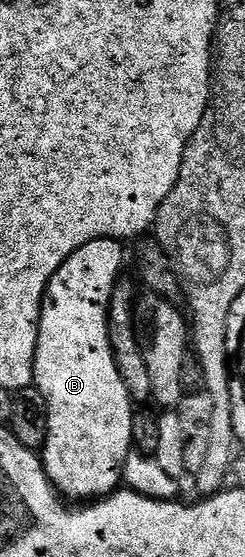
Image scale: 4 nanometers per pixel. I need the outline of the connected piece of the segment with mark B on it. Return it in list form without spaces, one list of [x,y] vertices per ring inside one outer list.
[[[102,237],[73,251],[73,255],[64,259],[48,278],[37,316],[33,385],[39,388],[43,405],[47,408],[47,421],[45,417],[45,428],[41,433],[41,468],[51,480],[51,487],[56,494],[75,503],[97,499],[114,490],[120,484],[123,463],[133,445],[132,422],[123,421],[125,389],[118,380],[111,381],[110,375],[95,362],[112,360],[110,339],[107,337],[108,305],[116,282],[121,277],[119,268],[123,265],[122,245],[114,237]]]

